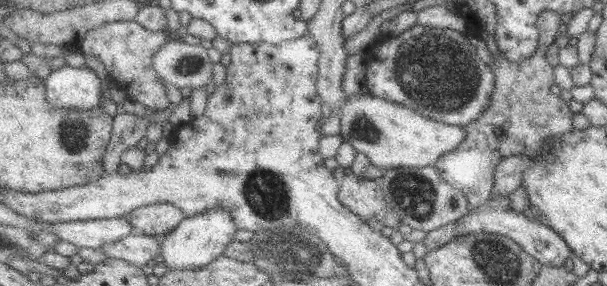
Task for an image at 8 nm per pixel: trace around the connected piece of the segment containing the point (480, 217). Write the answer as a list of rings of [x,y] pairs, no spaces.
[[[488,205],[479,206],[477,209],[469,210],[468,213],[459,217],[456,221],[455,236],[466,235],[467,233],[495,233],[505,235],[508,239],[514,240],[528,255],[536,261],[549,266],[562,266],[564,260],[570,255],[569,248],[565,241],[546,224],[539,221],[531,221],[524,214],[517,214],[513,210],[500,210],[489,208]]]

